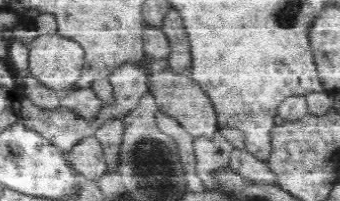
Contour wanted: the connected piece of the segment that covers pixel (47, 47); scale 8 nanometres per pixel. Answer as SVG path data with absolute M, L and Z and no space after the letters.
M56 33L39 35L25 46L30 50L32 76L61 92L71 88L83 74L85 51L76 40Z

